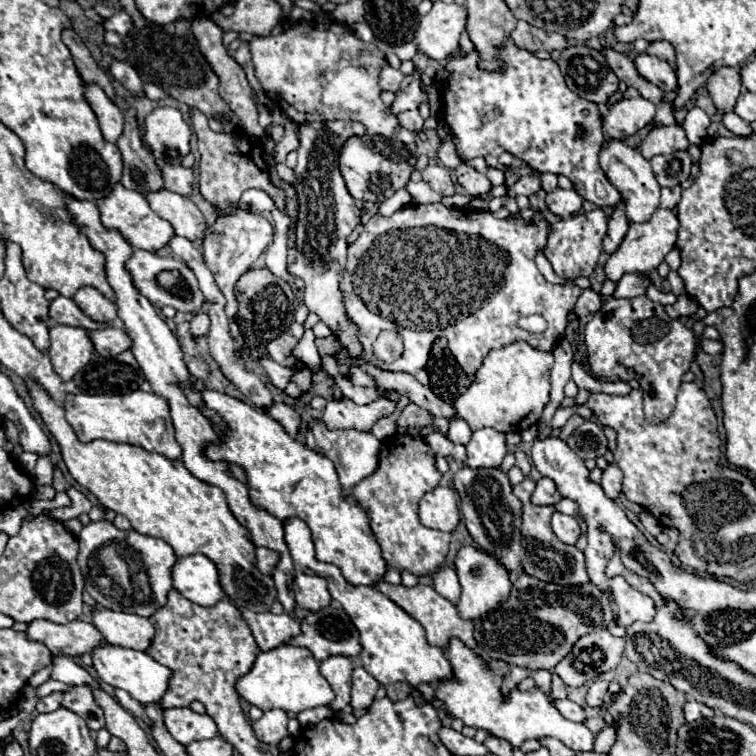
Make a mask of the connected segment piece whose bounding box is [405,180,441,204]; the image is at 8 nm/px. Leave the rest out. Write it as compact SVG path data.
M407 182L405 186L409 190L409 194L415 198L415 202L419 204L429 204L429 202L441 202L441 196L431 192L431 188L427 188L425 182Z

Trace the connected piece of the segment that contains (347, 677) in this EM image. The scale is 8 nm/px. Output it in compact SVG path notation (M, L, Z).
M331 656L319 666L321 676L329 682L335 692L335 700L327 704L333 712L341 712L351 700L351 672L353 662L347 656Z

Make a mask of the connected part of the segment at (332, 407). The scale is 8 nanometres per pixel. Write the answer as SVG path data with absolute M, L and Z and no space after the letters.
M381 396L379 400L359 406L351 400L329 400L325 410L323 410L323 422L329 430L341 430L341 428L355 428L355 430L365 430L369 432L373 428L373 424L395 412L395 402L391 402L389 398Z

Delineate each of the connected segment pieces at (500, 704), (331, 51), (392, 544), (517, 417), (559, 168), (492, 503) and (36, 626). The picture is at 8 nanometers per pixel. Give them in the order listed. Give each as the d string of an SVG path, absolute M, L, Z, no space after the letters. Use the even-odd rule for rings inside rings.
M451 640L447 658L453 666L453 680L435 684L435 692L453 718L461 718L467 726L483 728L493 736L505 738L513 746L521 746L529 738L553 736L573 750L593 750L593 734L589 732L589 728L585 724L565 720L559 710L551 704L553 698L543 694L539 688L531 688L527 692L519 692L513 688L509 700L503 700L501 680L507 672L507 664L499 660L483 660L459 640Z
M333 20L301 22L273 38L253 38L249 50L259 84L293 122L359 120L369 136L397 136L399 122L387 112L379 96L379 72L385 64L385 54L375 44L367 50L365 42L349 28ZM349 76L353 84L347 84Z
M391 436L383 440L379 454L379 468L369 478L361 480L353 488L353 498L361 508L367 510L371 520L371 530L377 544L381 546L387 566L393 566L401 572L411 572L419 578L431 576L437 572L449 552L449 532L425 528L417 516L417 504L425 490L439 486L441 472L435 468L435 458L429 446L423 440L411 436Z
M513 342L507 348L489 352L487 360L475 374L475 382L455 402L455 418L465 420L472 431L493 427L499 432L521 432L537 424L545 404L549 402L549 370L553 354L531 348L527 342Z
M507 40L497 56L503 68L491 72L479 68L477 50L471 50L467 58L447 58L449 80L441 90L441 116L453 134L457 156L467 162L477 156L511 152L537 172L567 176L585 200L601 208L615 204L621 194L599 166L599 152L607 136L597 106L567 88L553 60L539 60L535 54L517 48L513 40ZM579 126L583 126L583 136L577 134Z
M469 466L461 468L453 476L453 486L461 498L459 510L463 514L463 522L477 542L477 546L493 556L507 572L517 572L521 568L521 500L513 494L509 478L499 468L479 468L473 470Z
M33 620L25 630L29 640L45 644L53 656L65 654L77 658L83 652L91 652L95 644L103 644L103 636L95 632L89 622L73 620L67 624L55 624L51 620Z

